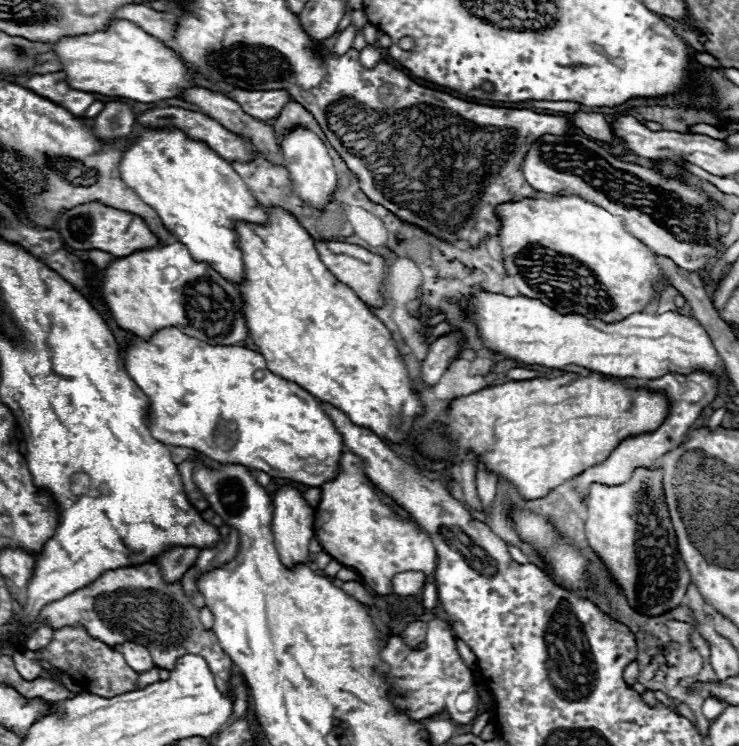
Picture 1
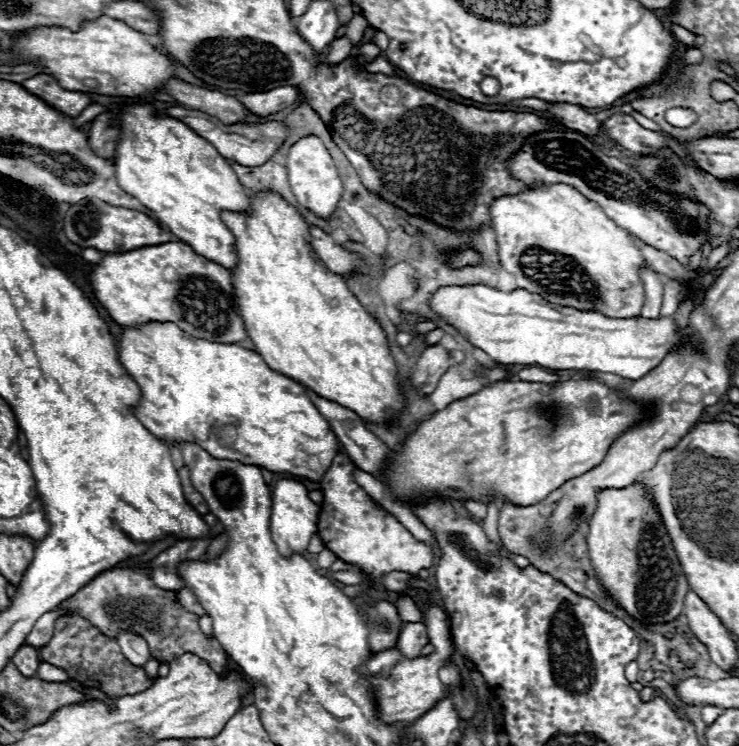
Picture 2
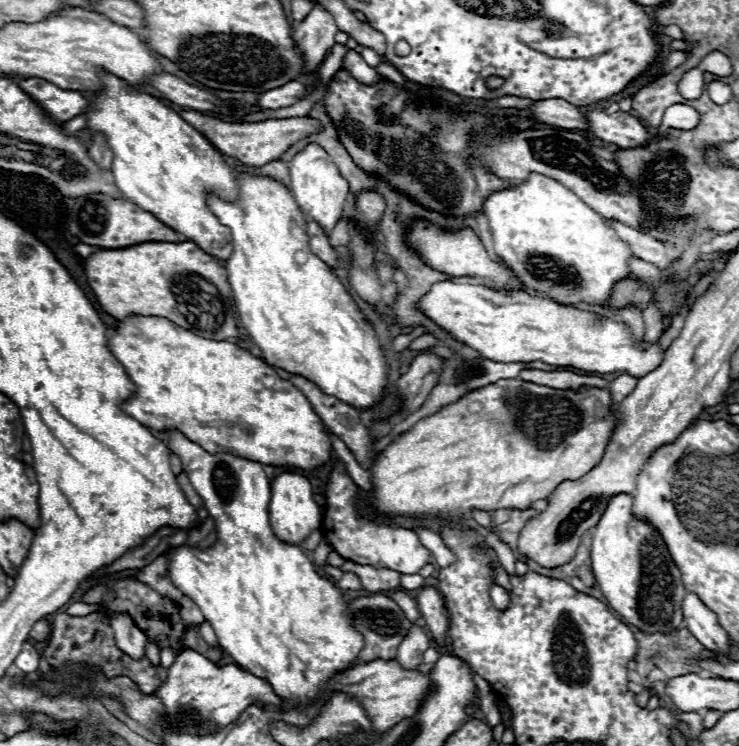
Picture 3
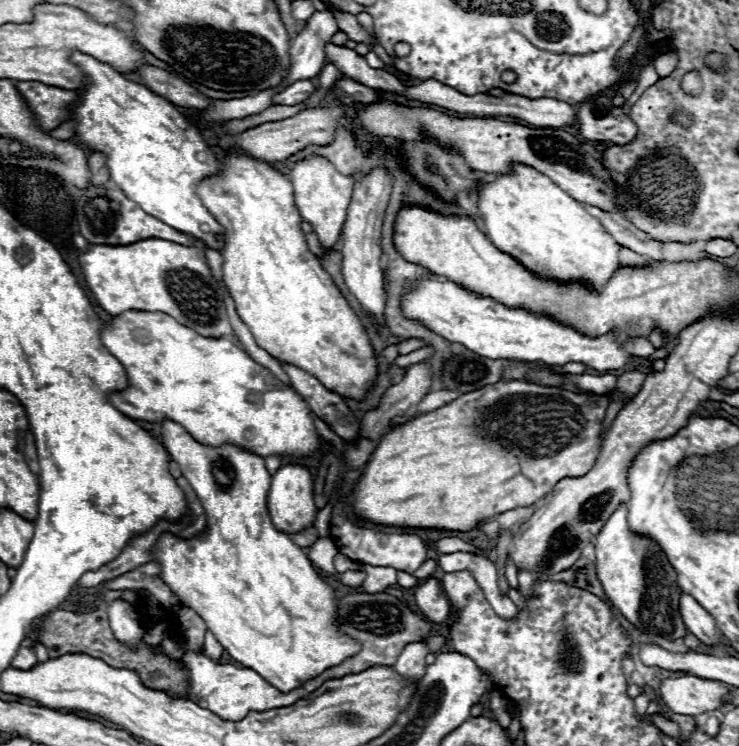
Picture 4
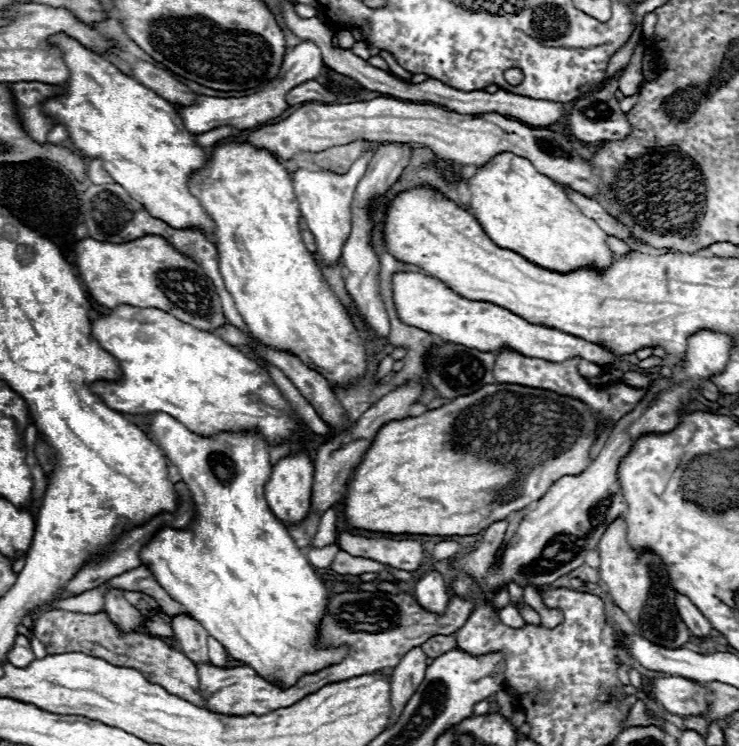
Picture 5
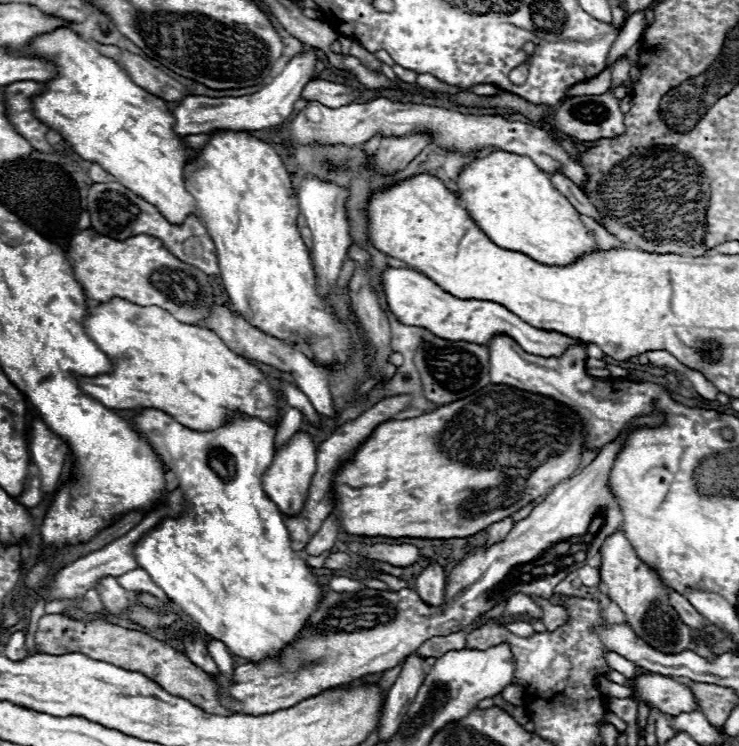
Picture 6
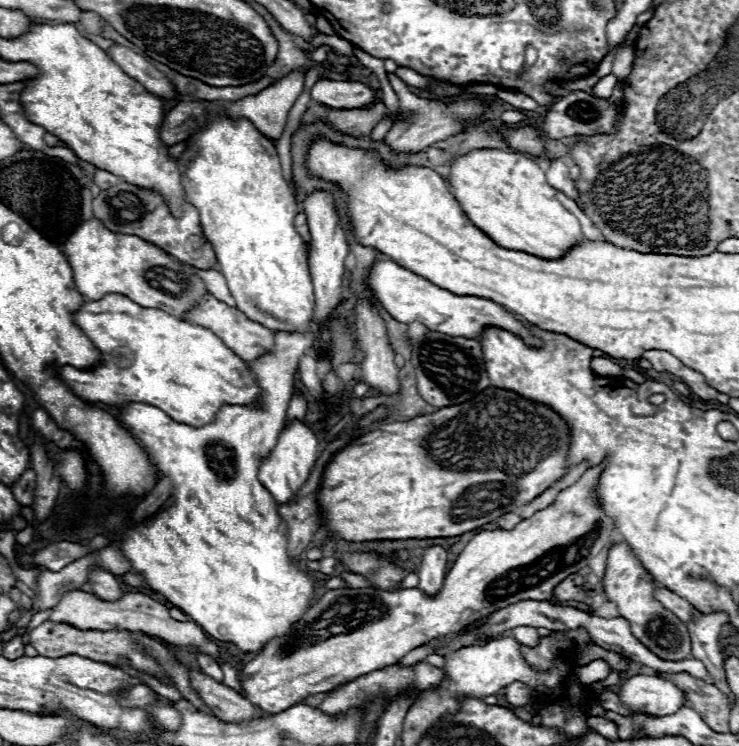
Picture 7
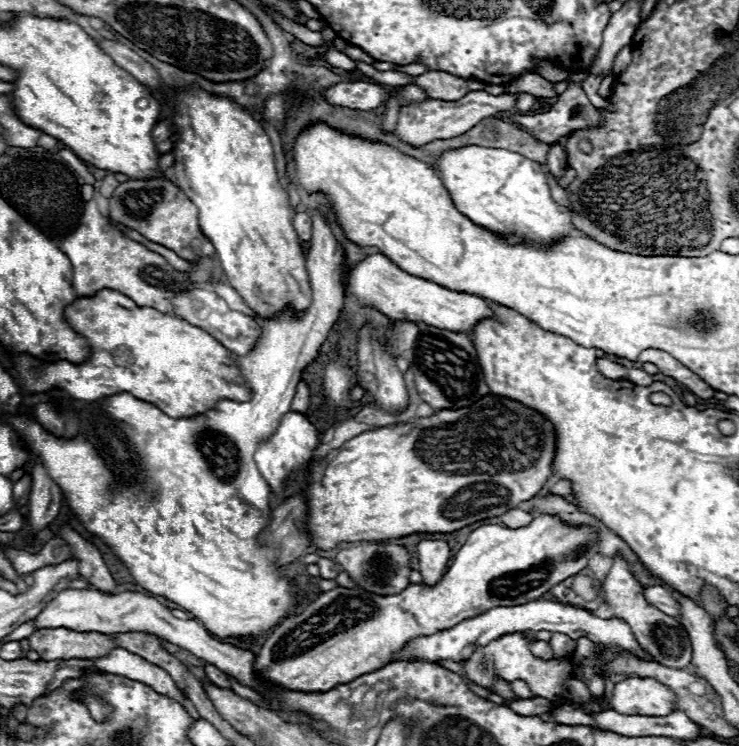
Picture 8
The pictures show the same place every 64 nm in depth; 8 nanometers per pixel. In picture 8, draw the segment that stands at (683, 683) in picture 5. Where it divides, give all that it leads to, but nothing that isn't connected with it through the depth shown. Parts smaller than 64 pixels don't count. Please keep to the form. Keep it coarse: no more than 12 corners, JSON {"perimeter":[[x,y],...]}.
{"perimeter":[[654,678],[614,686],[620,714],[670,714],[676,694]]}

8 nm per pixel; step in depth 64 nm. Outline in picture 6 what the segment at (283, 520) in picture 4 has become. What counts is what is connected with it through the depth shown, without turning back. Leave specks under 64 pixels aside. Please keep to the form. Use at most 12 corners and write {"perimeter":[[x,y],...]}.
{"perimeter":[[296,432],[262,476],[282,516],[302,512],[316,446]]}

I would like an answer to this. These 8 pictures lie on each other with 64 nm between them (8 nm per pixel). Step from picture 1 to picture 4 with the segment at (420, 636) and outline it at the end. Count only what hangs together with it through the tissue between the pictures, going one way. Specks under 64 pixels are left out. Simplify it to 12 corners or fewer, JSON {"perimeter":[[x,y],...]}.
{"perimeter":[[424,640],[402,648],[394,670],[422,678],[428,646]]}

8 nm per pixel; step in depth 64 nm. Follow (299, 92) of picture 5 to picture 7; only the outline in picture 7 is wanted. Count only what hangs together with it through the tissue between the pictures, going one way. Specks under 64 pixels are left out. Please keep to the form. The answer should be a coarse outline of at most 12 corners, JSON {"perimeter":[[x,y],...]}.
{"perimeter":[[318,80],[312,100],[368,106],[374,90],[360,82]]}

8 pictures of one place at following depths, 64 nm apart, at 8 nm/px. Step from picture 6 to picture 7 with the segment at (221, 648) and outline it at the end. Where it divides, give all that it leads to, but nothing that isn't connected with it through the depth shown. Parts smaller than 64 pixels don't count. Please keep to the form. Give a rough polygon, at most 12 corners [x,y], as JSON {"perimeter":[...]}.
{"perimeter":[[220,660],[224,684],[240,690],[238,670]]}

